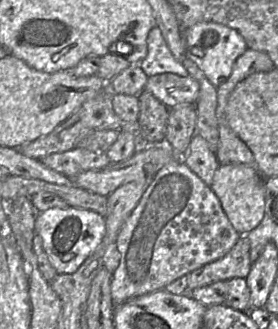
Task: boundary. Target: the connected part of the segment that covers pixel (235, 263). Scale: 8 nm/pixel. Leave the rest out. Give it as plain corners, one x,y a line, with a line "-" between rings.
241,235
225,256
188,274
186,293
219,281
232,278
246,279
251,267
250,243
246,235

